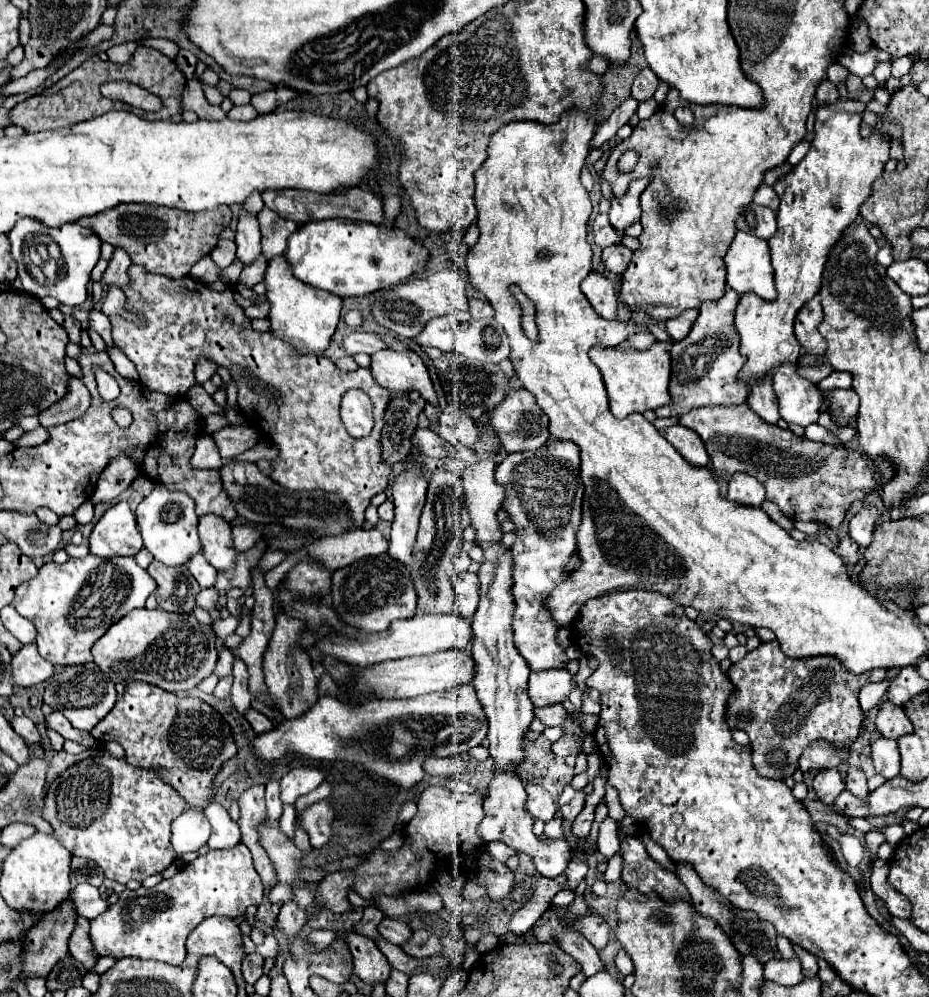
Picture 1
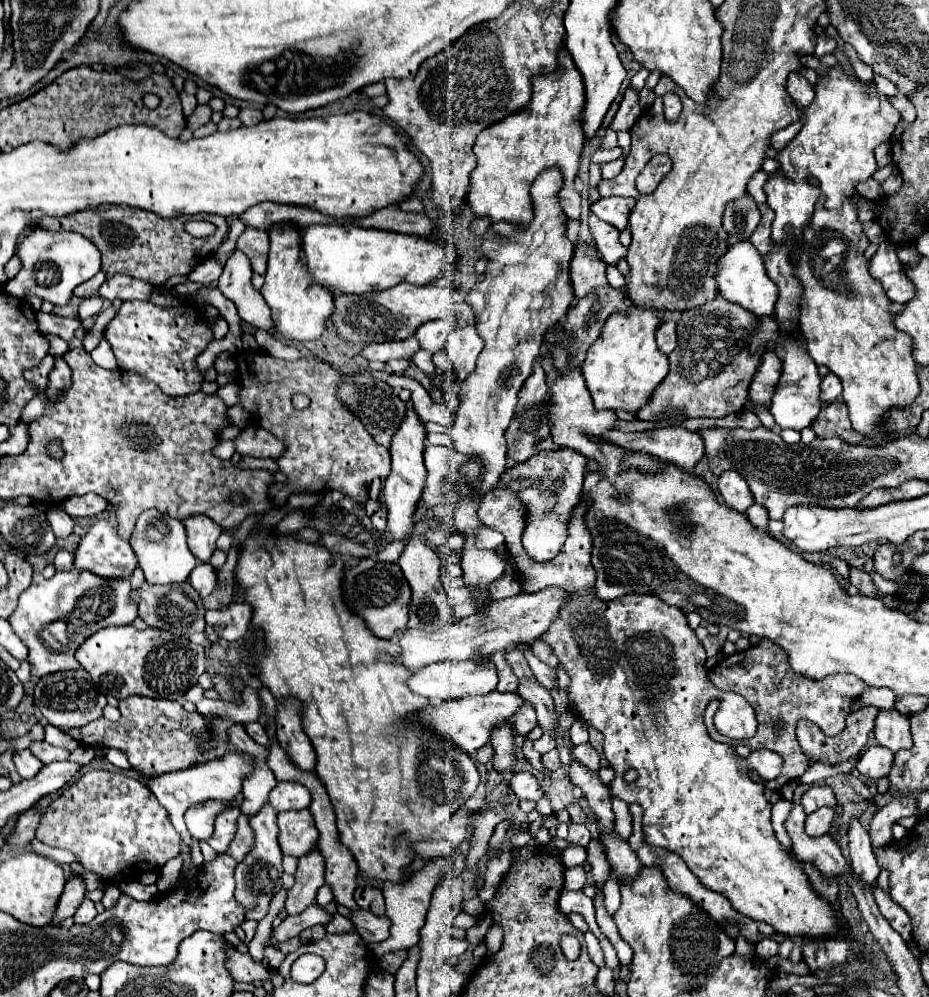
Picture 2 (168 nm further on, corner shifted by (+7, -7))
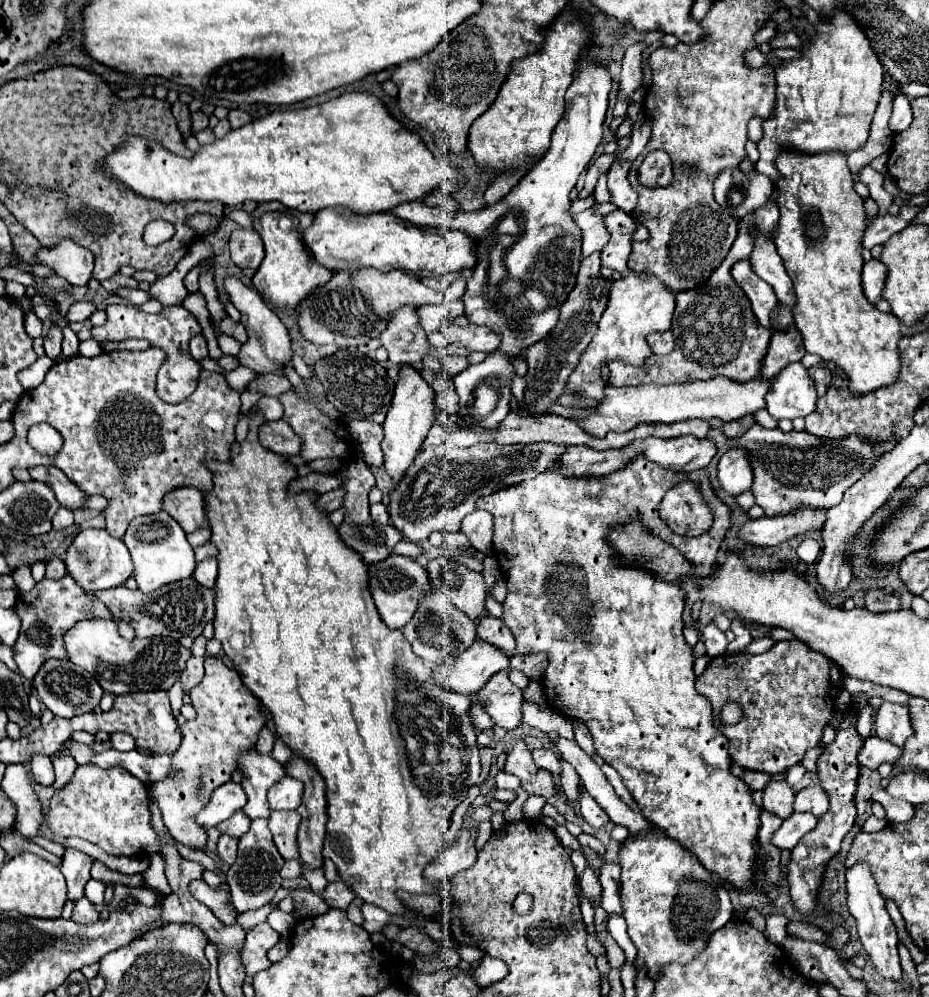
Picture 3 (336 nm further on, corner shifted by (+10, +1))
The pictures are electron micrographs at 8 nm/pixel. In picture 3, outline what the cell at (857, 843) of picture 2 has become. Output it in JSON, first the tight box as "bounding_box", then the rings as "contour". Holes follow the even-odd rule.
{"bounding_box":[847,861,903,981],"contour":[[[859,861],[847,869],[847,905],[849,905],[851,915],[857,921],[857,931],[859,931],[861,943],[863,943],[865,951],[869,953],[871,961],[875,963],[877,971],[887,979],[901,981],[903,973],[901,973],[899,953],[897,953],[899,937],[897,937],[897,931],[895,931],[895,925],[893,925],[889,913],[885,911],[885,899],[879,893],[877,881],[865,861]]]}

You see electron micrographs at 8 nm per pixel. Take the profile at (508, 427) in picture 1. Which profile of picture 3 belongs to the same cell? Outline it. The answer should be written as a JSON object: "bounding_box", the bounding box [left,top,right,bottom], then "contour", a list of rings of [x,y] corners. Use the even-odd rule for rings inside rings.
{"bounding_box":[523,253,611,417],"contour":[[[593,253],[593,257],[587,257],[581,261],[579,273],[577,273],[577,285],[569,293],[567,301],[561,305],[561,317],[555,325],[555,329],[543,339],[537,341],[535,345],[527,347],[525,351],[525,361],[527,361],[527,373],[525,373],[525,397],[523,397],[523,407],[527,409],[529,415],[541,417],[547,413],[551,405],[559,401],[559,397],[565,393],[565,385],[573,369],[577,367],[583,351],[591,343],[597,323],[601,319],[601,313],[605,311],[607,299],[609,299],[609,289],[611,289],[611,279],[605,279],[599,273],[601,261],[599,253]]]}

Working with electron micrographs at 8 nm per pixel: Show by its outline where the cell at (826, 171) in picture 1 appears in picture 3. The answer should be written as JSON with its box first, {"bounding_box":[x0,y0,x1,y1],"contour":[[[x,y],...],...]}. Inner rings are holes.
{"bounding_box":[763,13,883,155],"contour":[[[835,13],[831,21],[823,21],[823,25],[815,27],[817,37],[803,39],[803,57],[795,61],[783,61],[777,65],[777,109],[771,119],[763,123],[765,135],[763,139],[773,139],[779,151],[801,151],[807,155],[817,155],[817,153],[853,153],[861,149],[867,143],[869,131],[871,131],[871,121],[873,113],[877,109],[877,103],[881,99],[881,89],[883,89],[883,67],[879,59],[875,57],[867,37],[863,37],[863,31],[859,25],[851,23],[847,13]]]}

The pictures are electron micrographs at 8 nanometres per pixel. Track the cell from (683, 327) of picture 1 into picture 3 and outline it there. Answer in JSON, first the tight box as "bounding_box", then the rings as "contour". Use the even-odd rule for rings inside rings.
{"bounding_box":[647,331,673,355],"contour":[[[663,331],[663,333],[651,333],[647,337],[649,347],[653,349],[655,355],[667,355],[673,349],[673,333],[671,331]]]}

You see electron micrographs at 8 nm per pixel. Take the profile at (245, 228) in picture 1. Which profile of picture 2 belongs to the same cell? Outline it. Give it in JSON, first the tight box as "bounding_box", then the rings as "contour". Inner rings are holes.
{"bounding_box":[218,251,274,331],"contour":[[[234,251],[224,267],[224,273],[220,275],[218,289],[228,297],[236,309],[242,321],[254,325],[262,331],[274,331],[274,321],[270,317],[270,307],[266,305],[264,297],[252,287],[252,267],[246,255]]]}

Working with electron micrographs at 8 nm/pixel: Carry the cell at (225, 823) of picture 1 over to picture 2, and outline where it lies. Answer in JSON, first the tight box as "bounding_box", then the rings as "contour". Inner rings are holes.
{"bounding_box":[208,807,240,853],"contour":[[[232,807],[232,809],[226,809],[222,811],[218,817],[216,817],[216,829],[214,829],[214,835],[208,839],[208,845],[218,851],[218,853],[224,853],[230,845],[230,841],[234,839],[234,833],[236,833],[236,821],[240,817],[240,809],[238,807]]]}

